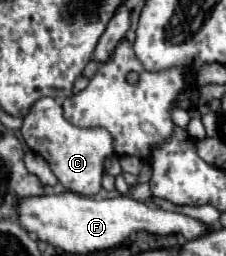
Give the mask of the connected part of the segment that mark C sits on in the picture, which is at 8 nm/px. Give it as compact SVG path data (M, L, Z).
M41 97L27 113L23 127L21 127L21 135L27 147L39 153L51 165L59 183L67 191L89 195L89 197L99 193L101 177L105 173L103 163L109 155L113 155L113 141L105 129L75 127L63 117L63 107L53 97Z

